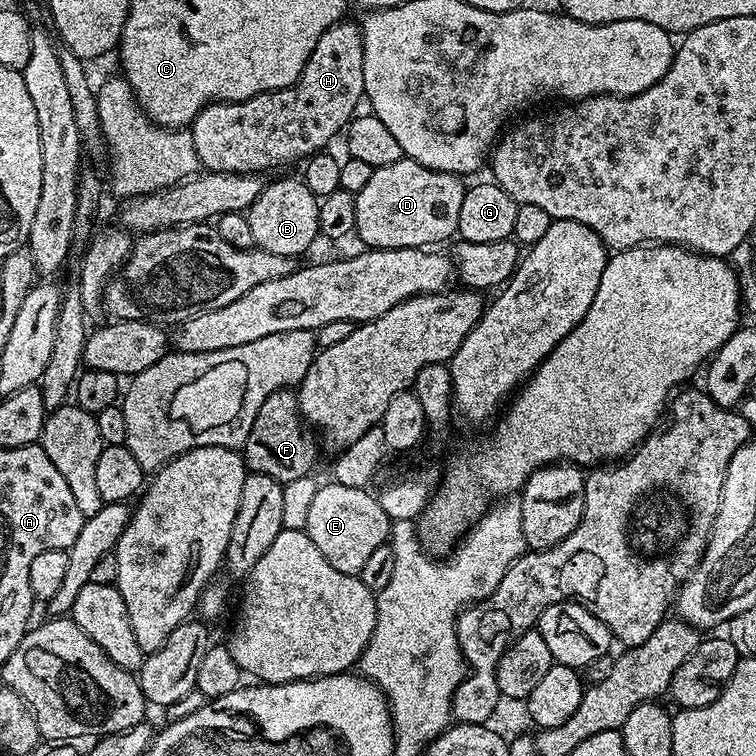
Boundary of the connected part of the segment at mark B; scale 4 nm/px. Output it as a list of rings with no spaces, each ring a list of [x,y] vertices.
[[[303,179],[276,180],[265,183],[258,198],[248,208],[247,217],[250,230],[254,234],[256,247],[262,252],[300,258],[300,255],[320,236],[320,200],[306,186]]]

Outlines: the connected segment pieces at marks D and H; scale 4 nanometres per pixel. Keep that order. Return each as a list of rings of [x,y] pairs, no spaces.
[[[402,159],[390,162],[390,166],[372,169],[370,182],[356,198],[356,231],[360,236],[361,245],[374,248],[428,248],[440,246],[443,240],[451,241],[457,235],[458,213],[462,210],[462,198],[466,191],[465,181],[449,172],[430,170],[418,162]]]
[[[341,22],[330,26],[318,38],[302,74],[289,88],[258,94],[242,102],[229,104],[207,104],[190,125],[194,150],[200,159],[201,169],[209,172],[238,172],[241,174],[265,174],[271,168],[280,168],[283,164],[292,164],[295,160],[307,161],[309,156],[327,149],[328,143],[336,135],[343,133],[348,121],[357,115],[356,108],[365,99],[364,79],[362,78],[362,58],[364,43],[360,33],[360,24]]]

